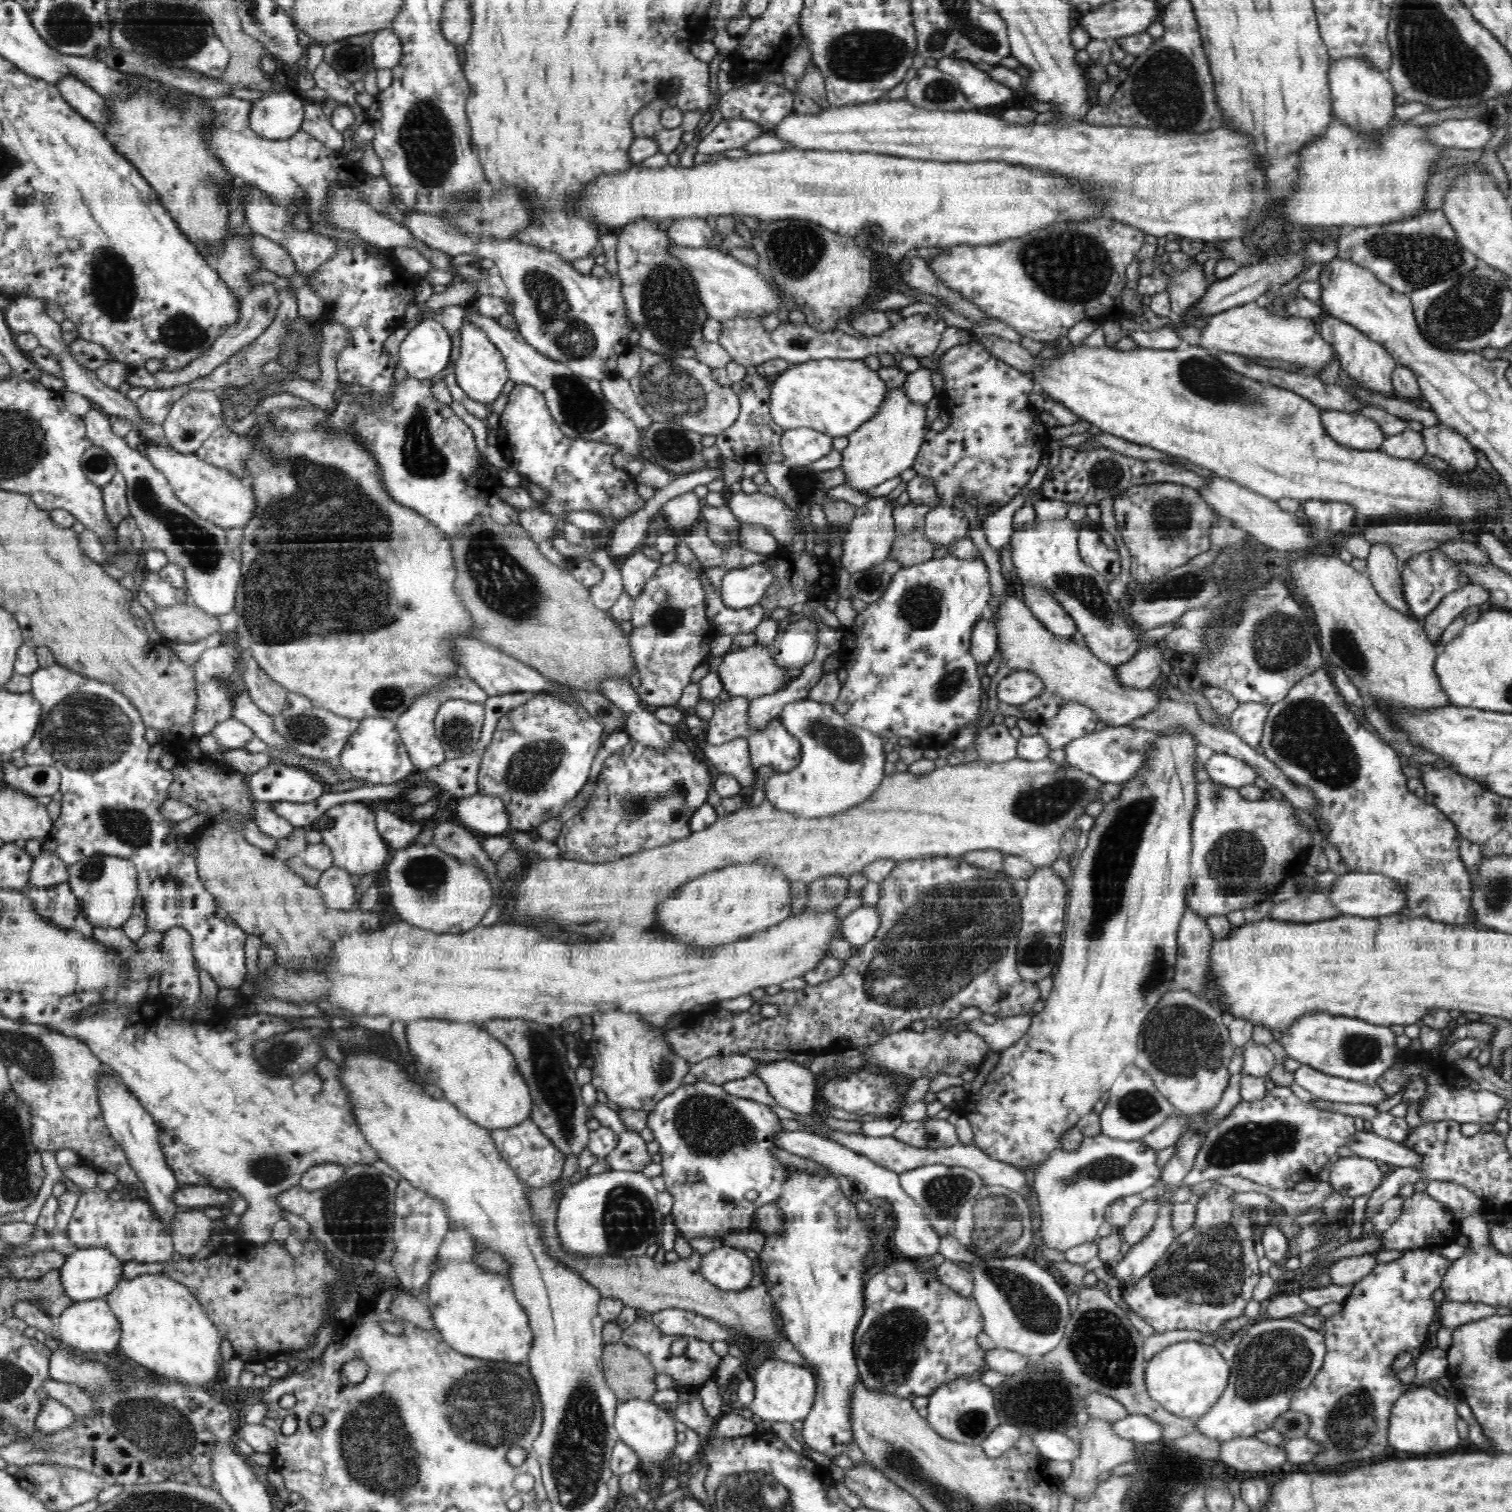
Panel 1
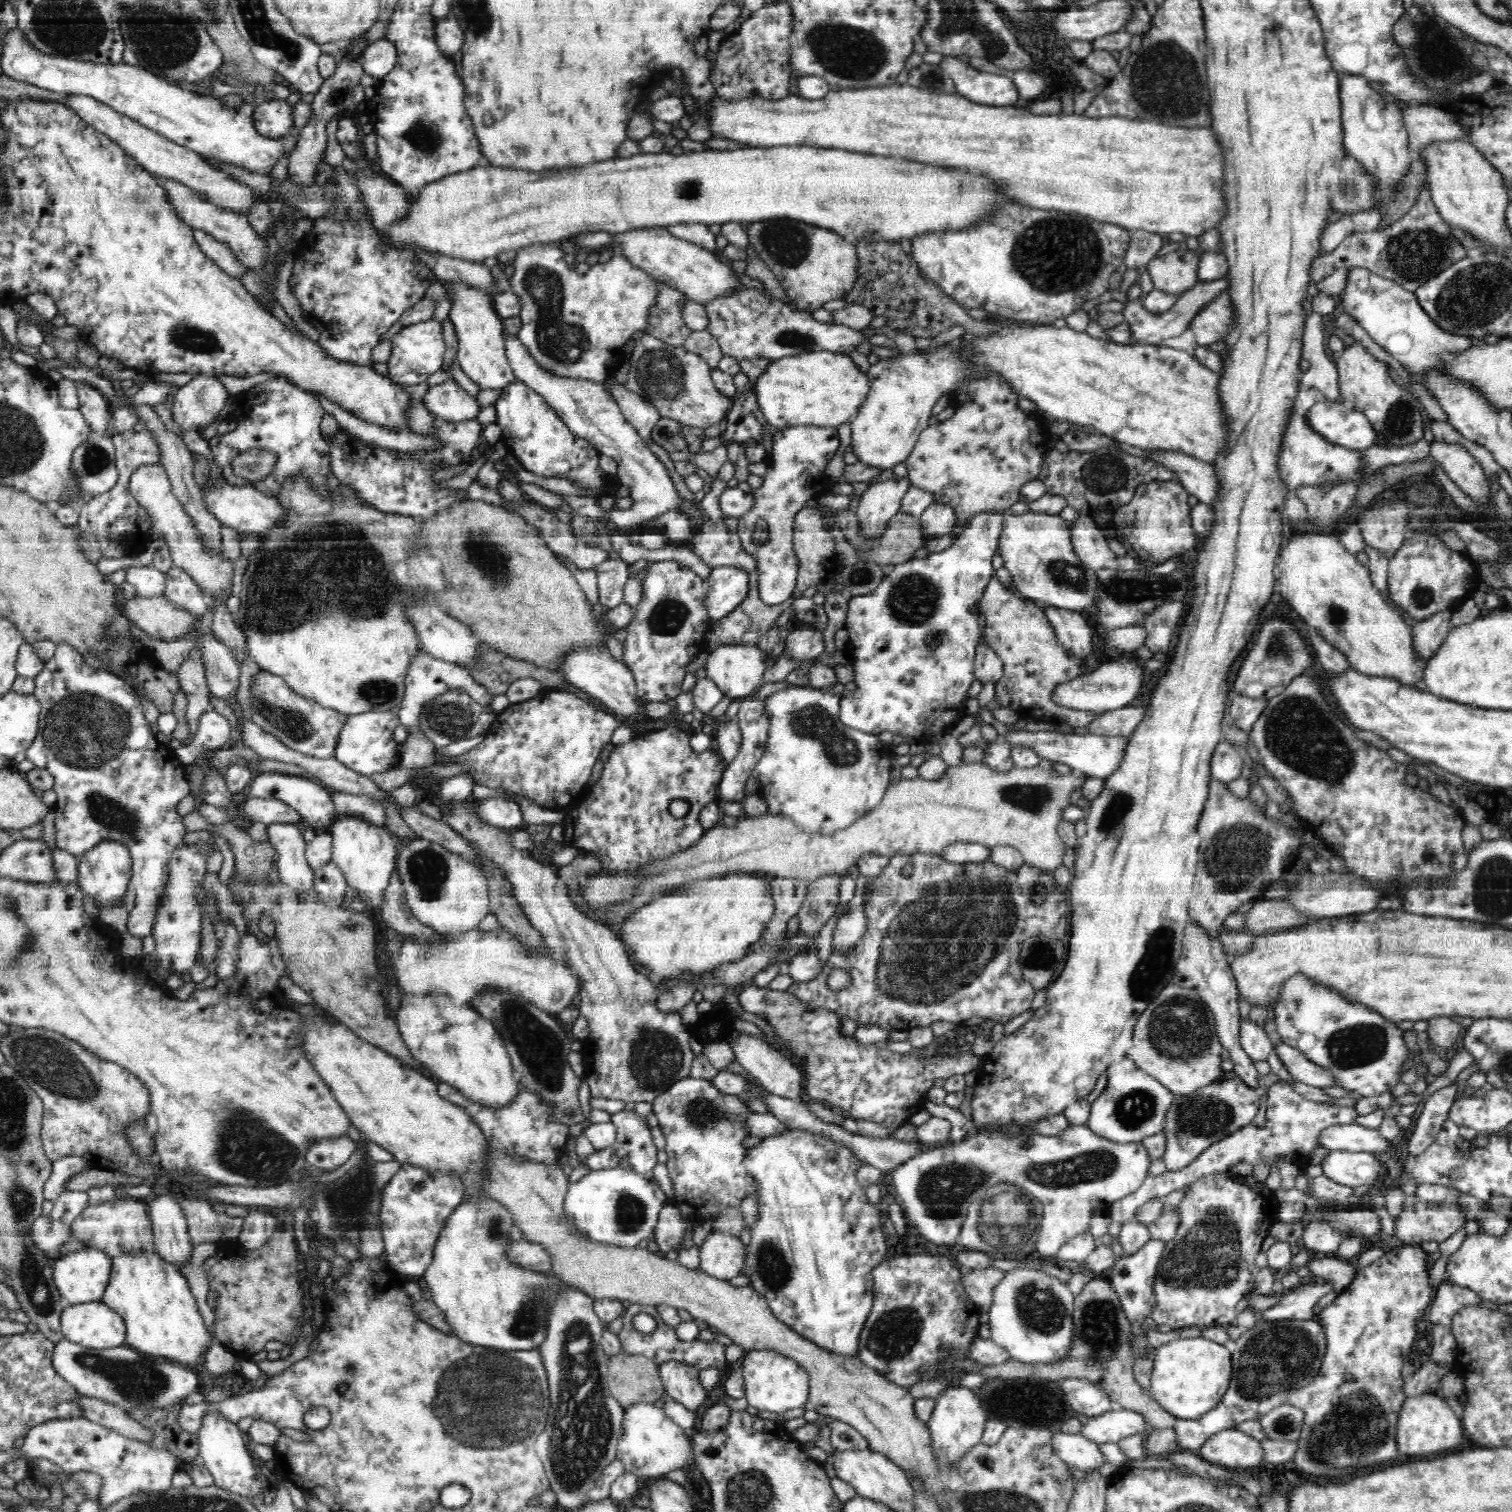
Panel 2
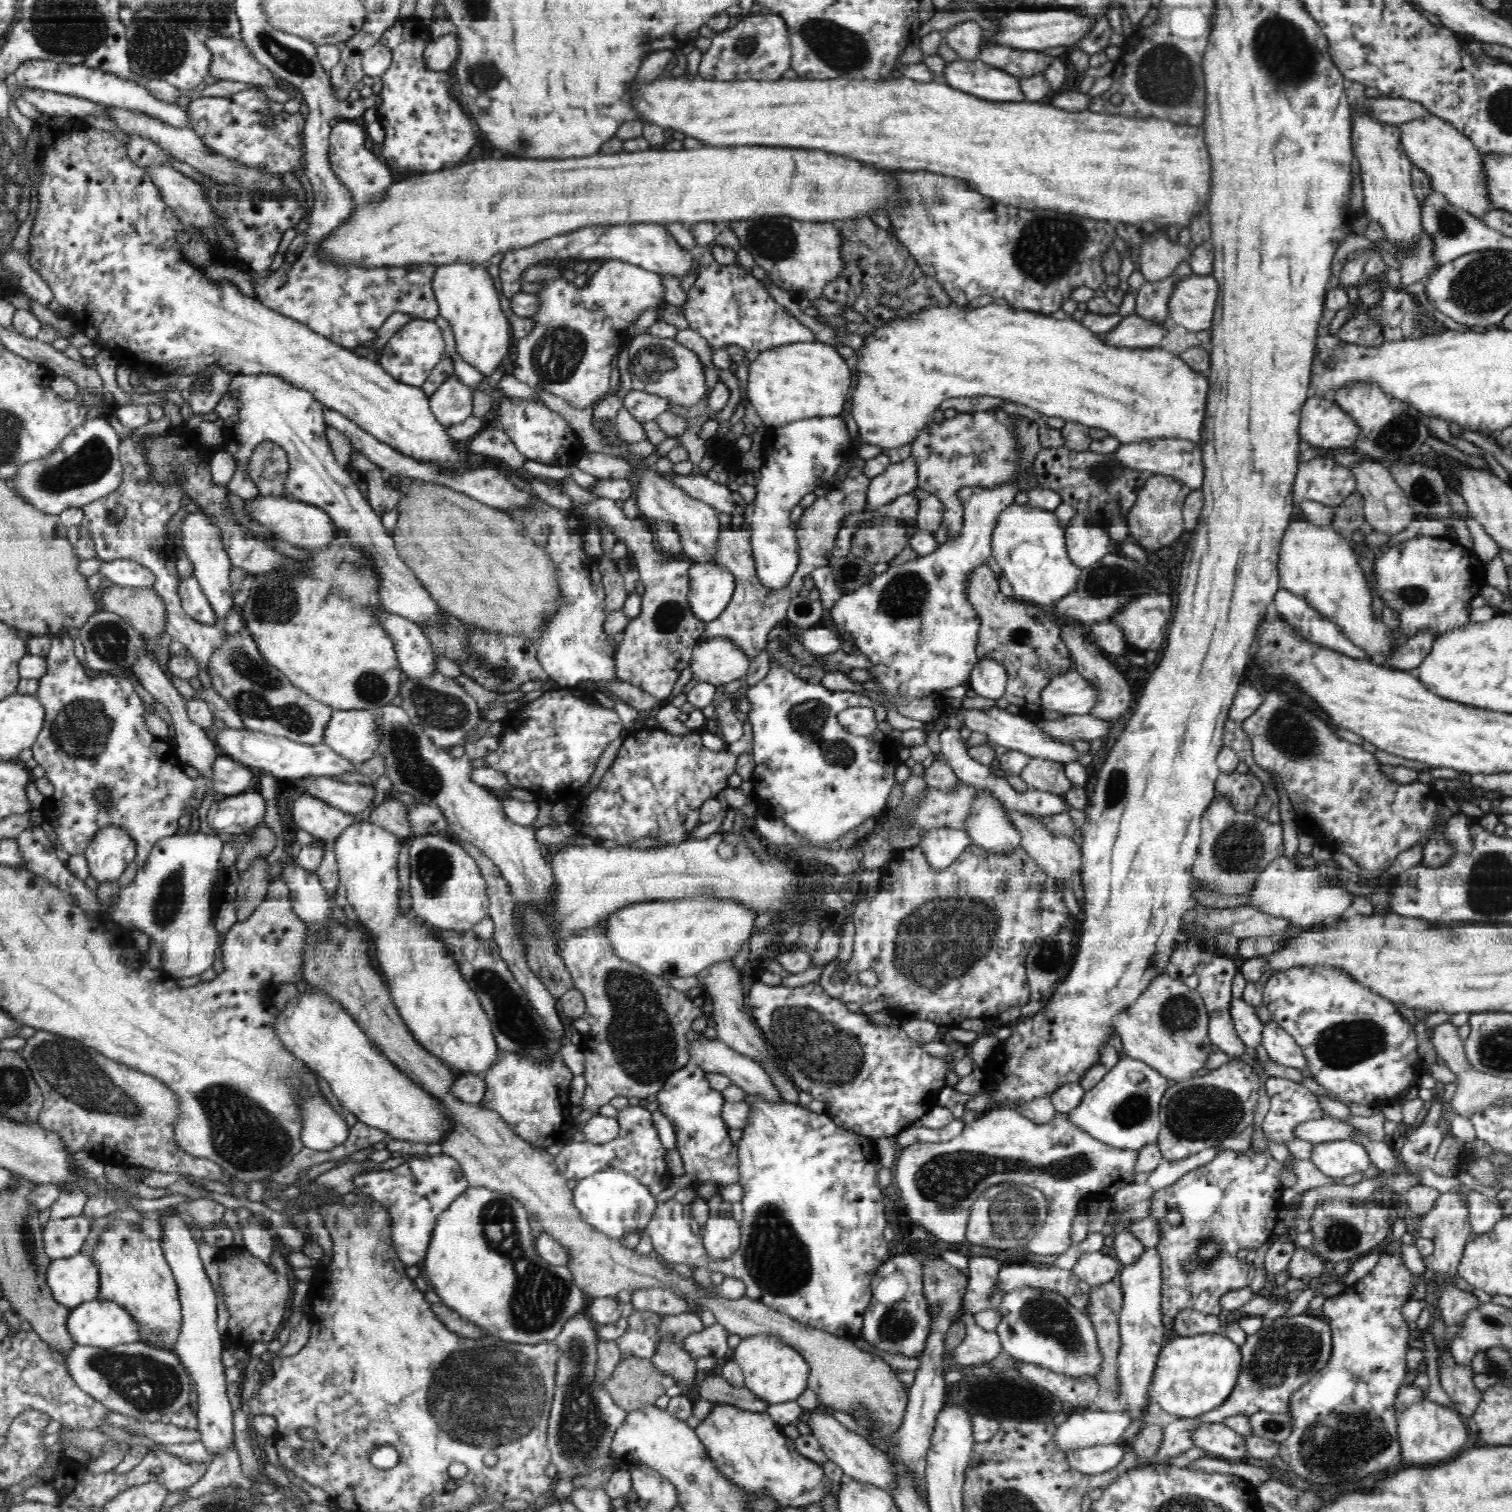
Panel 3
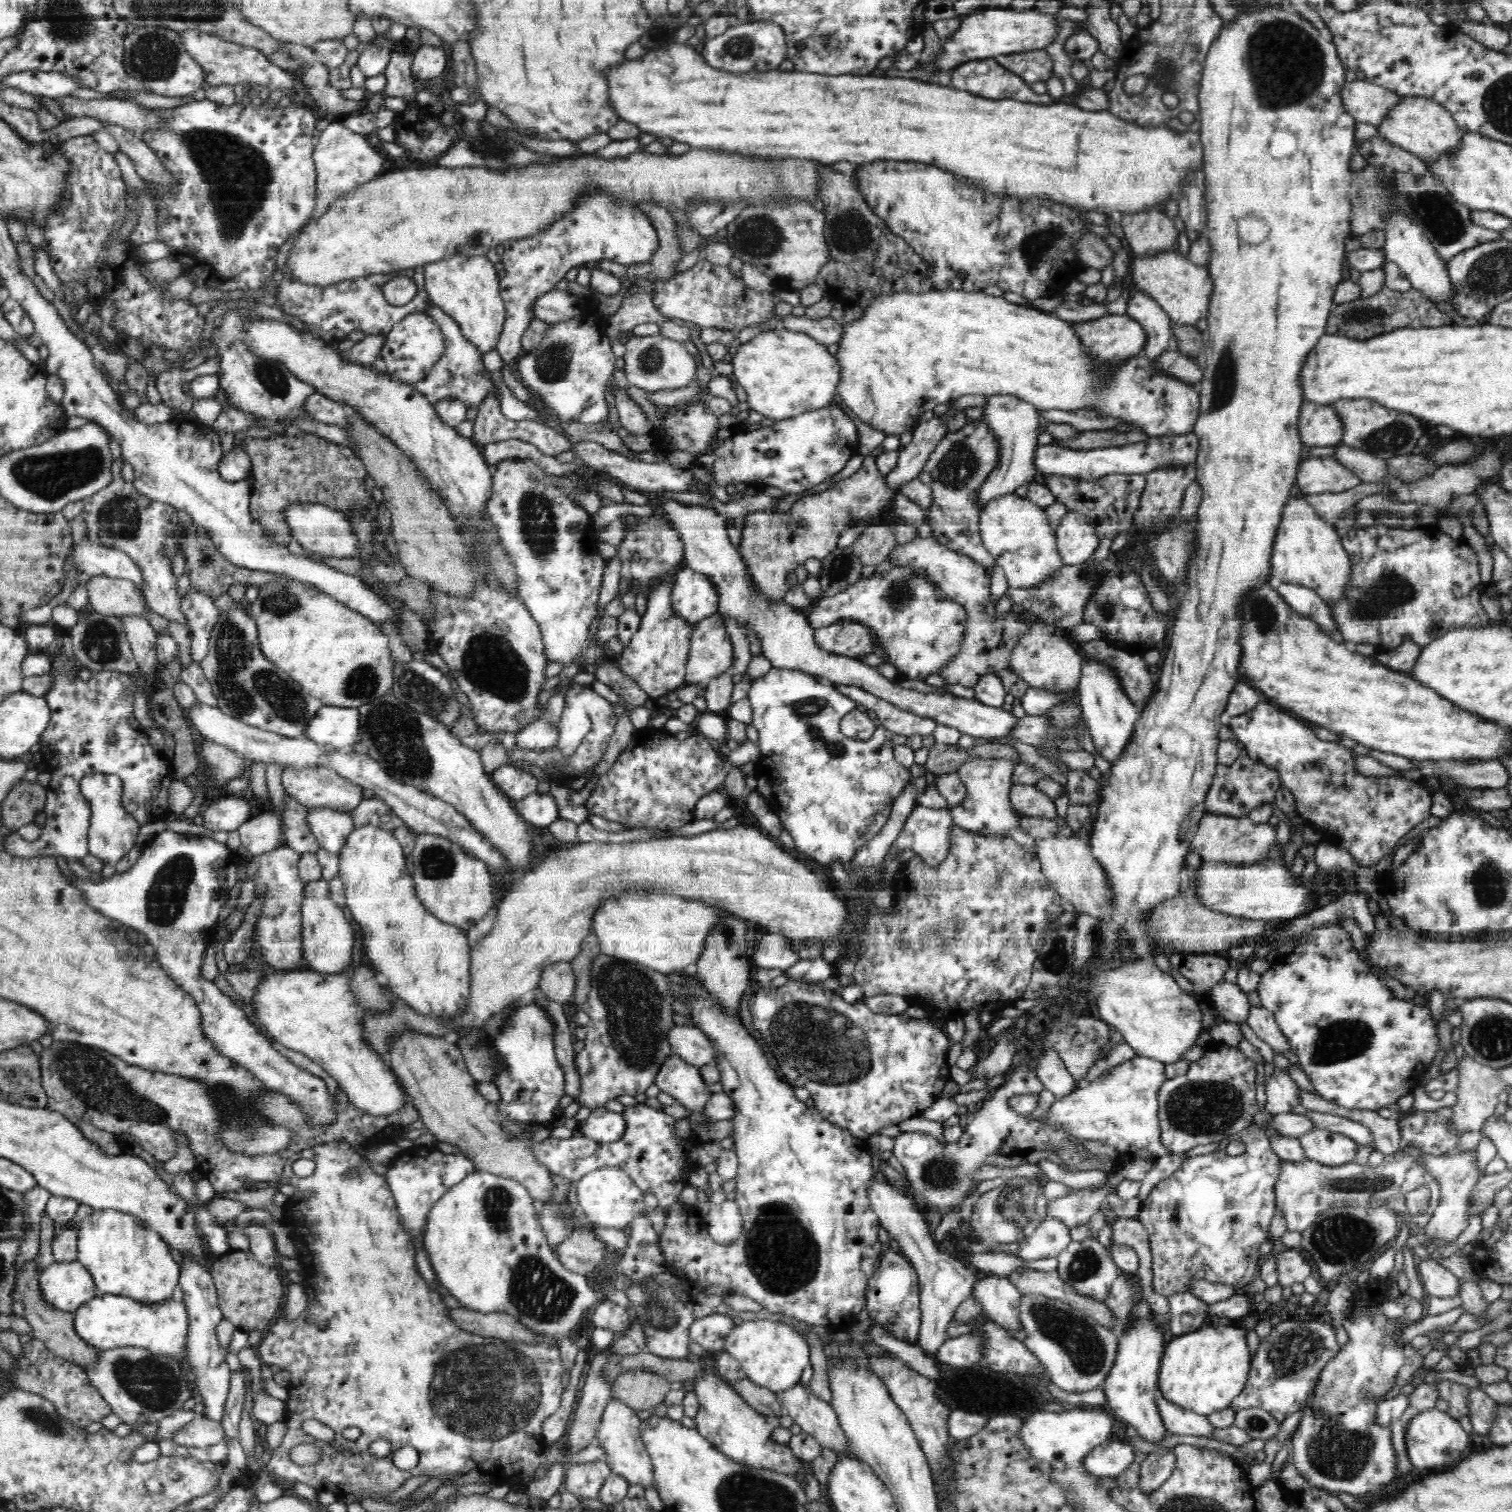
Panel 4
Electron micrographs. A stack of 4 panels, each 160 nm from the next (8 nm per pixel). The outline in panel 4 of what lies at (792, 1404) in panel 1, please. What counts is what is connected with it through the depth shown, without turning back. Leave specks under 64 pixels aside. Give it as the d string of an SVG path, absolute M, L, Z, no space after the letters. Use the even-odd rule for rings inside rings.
M770 1320L737 1322L726 1336L725 1351L738 1360L750 1381L776 1394L799 1384L804 1368L810 1364L810 1348L802 1334L791 1326Z

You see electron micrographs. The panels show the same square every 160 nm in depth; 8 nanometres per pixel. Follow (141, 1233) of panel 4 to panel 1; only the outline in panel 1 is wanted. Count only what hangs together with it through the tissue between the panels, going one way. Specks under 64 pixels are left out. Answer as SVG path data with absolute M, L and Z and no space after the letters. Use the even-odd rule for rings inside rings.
M162 1274L138 1275L134 1280L118 1280L114 1290L109 1292L107 1303L120 1322L120 1357L140 1366L143 1370L171 1383L190 1387L207 1388L222 1374L221 1335L209 1320L198 1299L173 1277Z

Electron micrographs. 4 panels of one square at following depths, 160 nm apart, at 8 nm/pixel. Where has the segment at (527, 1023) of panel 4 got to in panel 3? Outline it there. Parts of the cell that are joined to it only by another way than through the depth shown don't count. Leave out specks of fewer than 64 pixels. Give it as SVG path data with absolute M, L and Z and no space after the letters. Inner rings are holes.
M500 1052L494 1066L488 1068L484 1075L486 1092L479 1104L498 1113L522 1140L528 1140L530 1144L540 1145L541 1148L550 1151L554 1144L564 1142L567 1131L575 1124L570 1113L572 1105L568 1100L570 1082L574 1074L565 1065L560 1053L547 1057L546 1060L534 1060L533 1056L522 1056L518 1052Z

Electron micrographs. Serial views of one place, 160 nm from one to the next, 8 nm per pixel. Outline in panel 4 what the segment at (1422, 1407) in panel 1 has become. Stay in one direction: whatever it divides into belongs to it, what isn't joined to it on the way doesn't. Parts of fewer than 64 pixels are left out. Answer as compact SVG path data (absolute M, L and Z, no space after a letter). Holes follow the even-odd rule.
M1438 1408L1420 1412L1414 1415L1406 1427L1405 1444L1408 1459L1416 1468L1438 1468L1454 1464L1466 1450L1468 1435L1458 1420L1454 1420L1454 1417Z

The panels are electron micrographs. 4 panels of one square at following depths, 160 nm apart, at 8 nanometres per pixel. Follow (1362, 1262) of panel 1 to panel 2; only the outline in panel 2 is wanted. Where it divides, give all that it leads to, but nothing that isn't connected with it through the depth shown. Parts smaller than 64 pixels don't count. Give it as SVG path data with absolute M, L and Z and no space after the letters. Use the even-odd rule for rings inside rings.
M1317 1255L1310 1260L1309 1270L1311 1275L1331 1281L1332 1290L1339 1294L1354 1280L1355 1263L1355 1260L1346 1260L1336 1255Z

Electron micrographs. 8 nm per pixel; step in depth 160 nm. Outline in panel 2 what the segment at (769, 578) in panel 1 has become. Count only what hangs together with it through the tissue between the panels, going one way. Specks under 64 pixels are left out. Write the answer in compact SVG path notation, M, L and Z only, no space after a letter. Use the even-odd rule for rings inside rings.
M716 567L711 568L706 578L706 596L703 606L712 621L720 620L730 614L746 600L748 593L748 573L742 568Z

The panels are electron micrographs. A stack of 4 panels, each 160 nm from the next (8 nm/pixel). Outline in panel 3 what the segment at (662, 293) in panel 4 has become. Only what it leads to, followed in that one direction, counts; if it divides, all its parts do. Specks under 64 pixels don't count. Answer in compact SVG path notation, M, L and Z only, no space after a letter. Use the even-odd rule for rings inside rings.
M710 249L698 254L698 275L693 287L686 292L686 304L680 308L689 326L699 332L713 349L730 345L756 353L774 349L775 345L795 341L816 341L816 334L806 327L770 295L752 272L740 264L724 265L715 261Z

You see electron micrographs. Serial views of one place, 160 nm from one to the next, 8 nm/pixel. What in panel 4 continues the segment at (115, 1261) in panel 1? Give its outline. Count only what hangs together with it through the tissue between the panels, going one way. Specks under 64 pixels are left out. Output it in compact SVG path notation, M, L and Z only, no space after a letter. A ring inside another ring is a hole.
M77 1260L74 1262L55 1262L41 1271L38 1278L39 1294L42 1294L43 1302L48 1303L51 1307L58 1308L66 1312L76 1312L82 1304L96 1297L96 1283L86 1270Z

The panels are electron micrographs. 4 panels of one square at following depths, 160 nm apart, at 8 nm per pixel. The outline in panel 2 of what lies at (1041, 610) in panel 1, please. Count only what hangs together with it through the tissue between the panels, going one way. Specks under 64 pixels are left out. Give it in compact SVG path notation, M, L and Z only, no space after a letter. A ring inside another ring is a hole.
M1056 607L1044 610L1053 625L1057 642L1080 659L1092 652L1092 630L1080 613Z

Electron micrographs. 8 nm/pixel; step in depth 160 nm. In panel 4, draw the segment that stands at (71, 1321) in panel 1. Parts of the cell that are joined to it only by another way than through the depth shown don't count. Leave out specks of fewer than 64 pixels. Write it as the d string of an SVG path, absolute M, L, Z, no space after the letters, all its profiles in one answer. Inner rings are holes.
M178 1286L172 1296L154 1304L144 1304L140 1300L132 1300L129 1296L119 1294L96 1296L73 1312L74 1329L82 1340L97 1350L110 1350L122 1346L146 1348L153 1354L164 1354L178 1360L188 1374L188 1355L184 1347L188 1338L188 1313L181 1300L182 1291Z

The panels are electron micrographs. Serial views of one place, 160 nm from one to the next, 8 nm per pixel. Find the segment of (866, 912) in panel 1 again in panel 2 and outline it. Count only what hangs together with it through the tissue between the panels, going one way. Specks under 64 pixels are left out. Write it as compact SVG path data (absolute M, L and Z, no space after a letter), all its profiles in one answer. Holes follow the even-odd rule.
M863 906L842 915L836 922L834 928L834 952L845 954L862 940L863 933L866 932L867 915L863 911Z

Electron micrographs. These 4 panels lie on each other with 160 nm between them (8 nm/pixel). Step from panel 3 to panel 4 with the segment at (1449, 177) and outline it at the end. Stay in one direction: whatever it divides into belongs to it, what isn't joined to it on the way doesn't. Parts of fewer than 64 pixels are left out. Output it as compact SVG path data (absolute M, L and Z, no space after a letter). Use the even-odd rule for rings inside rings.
M1399 96L1398 104L1386 114L1386 120L1378 126L1379 135L1392 144L1397 144L1406 152L1414 154L1418 159L1438 160L1444 153L1458 149L1463 130L1456 124L1454 117L1436 100L1426 96Z

